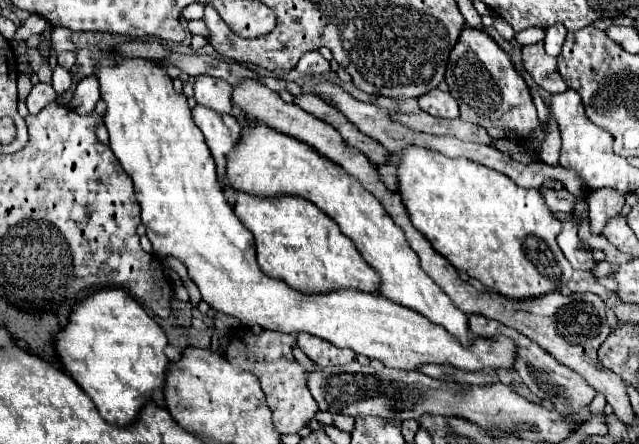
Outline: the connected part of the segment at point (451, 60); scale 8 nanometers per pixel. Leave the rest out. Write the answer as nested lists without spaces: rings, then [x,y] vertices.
[[[472,27],[462,29],[448,57],[446,83],[450,95],[460,105],[460,119],[484,127],[494,139],[524,141],[540,123],[528,85],[516,73],[508,53],[484,31]]]

